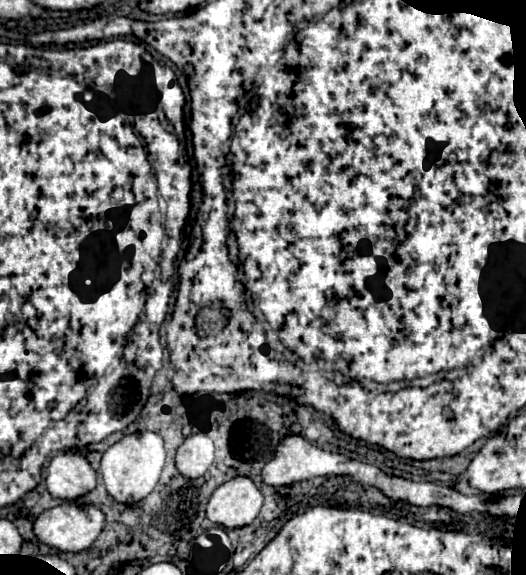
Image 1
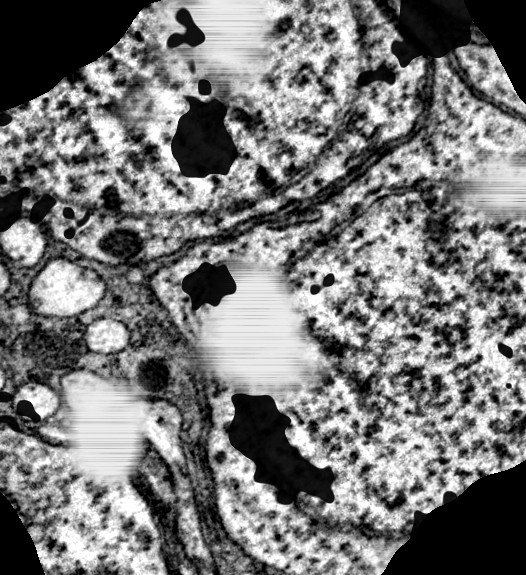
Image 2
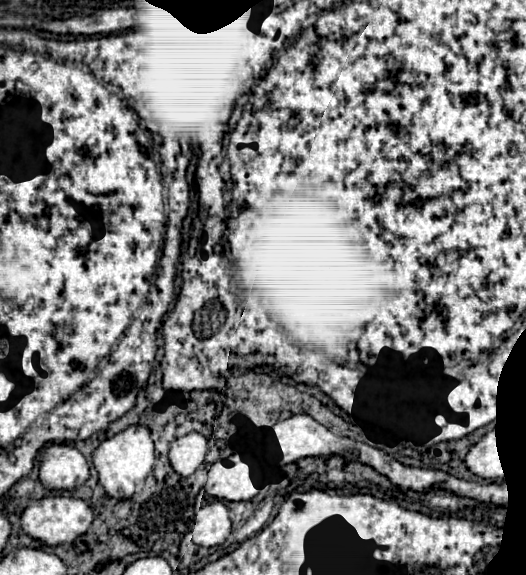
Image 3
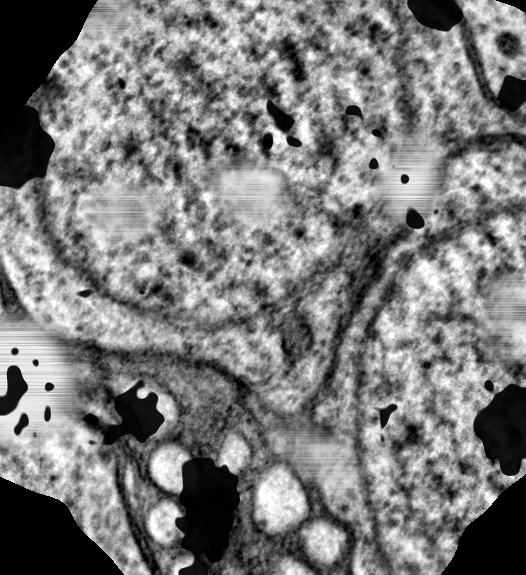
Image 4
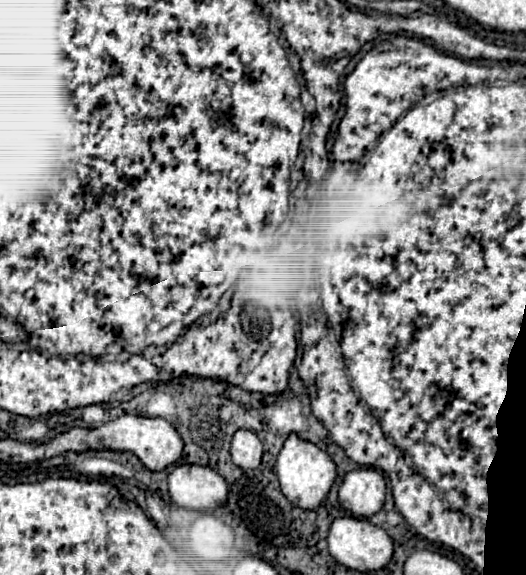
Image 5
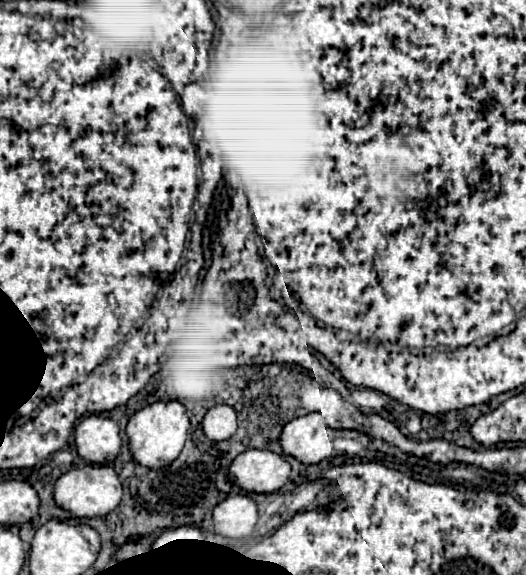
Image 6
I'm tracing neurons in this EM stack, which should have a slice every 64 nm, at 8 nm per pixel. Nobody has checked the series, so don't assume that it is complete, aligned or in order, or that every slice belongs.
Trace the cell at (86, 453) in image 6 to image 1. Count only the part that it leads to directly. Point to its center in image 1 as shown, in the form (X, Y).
(70, 477)

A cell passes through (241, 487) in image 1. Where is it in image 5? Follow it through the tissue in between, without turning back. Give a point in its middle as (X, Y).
(195, 487)

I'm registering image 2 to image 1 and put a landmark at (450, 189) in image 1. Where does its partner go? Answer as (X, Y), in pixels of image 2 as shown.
(473, 410)

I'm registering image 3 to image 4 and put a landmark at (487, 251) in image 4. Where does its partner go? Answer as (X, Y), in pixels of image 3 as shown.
(105, 140)

